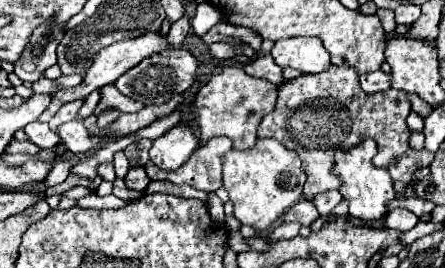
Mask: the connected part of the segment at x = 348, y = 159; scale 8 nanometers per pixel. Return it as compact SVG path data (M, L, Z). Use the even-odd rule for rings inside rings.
M365 138L361 144L349 148L349 150L337 150L335 160L333 160L333 174L341 180L339 192L345 196L349 202L349 214L369 222L369 220L379 220L387 212L387 202L395 198L393 182L391 176L385 168L377 168L373 164L373 156L377 154L377 144L371 138Z

